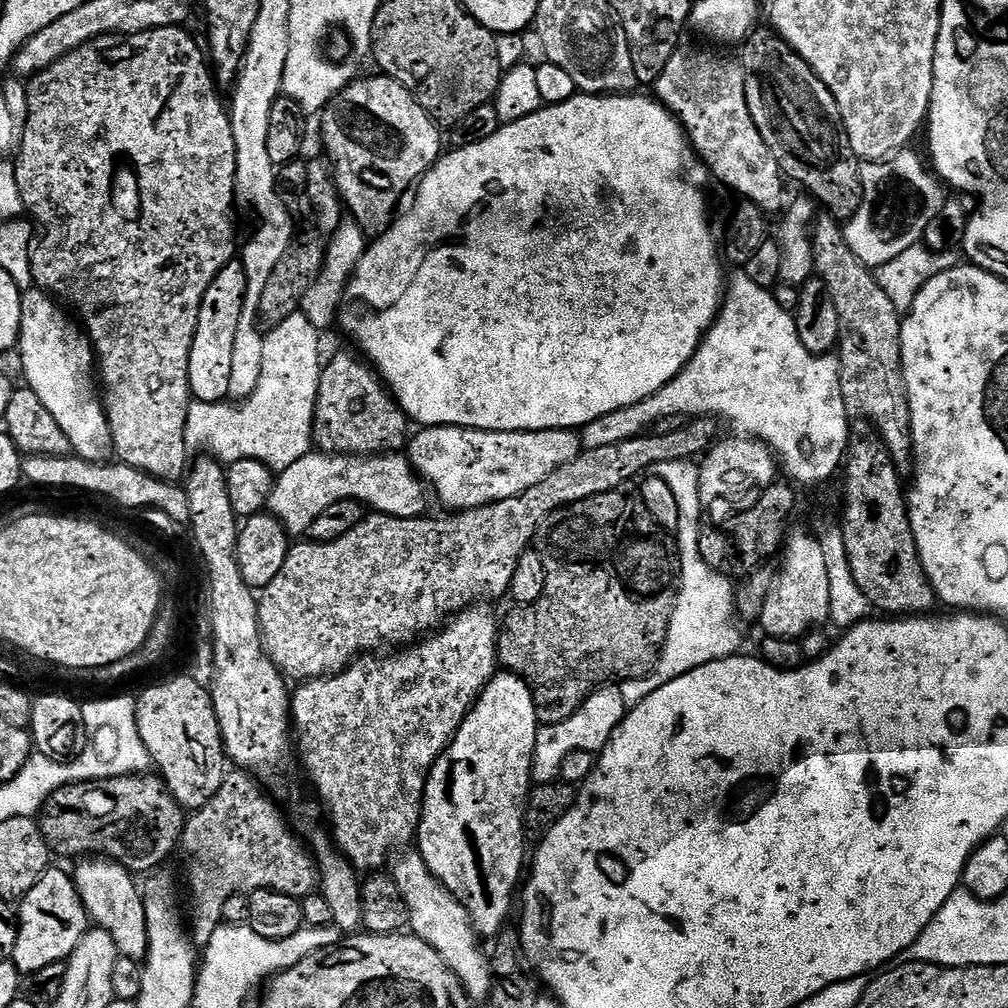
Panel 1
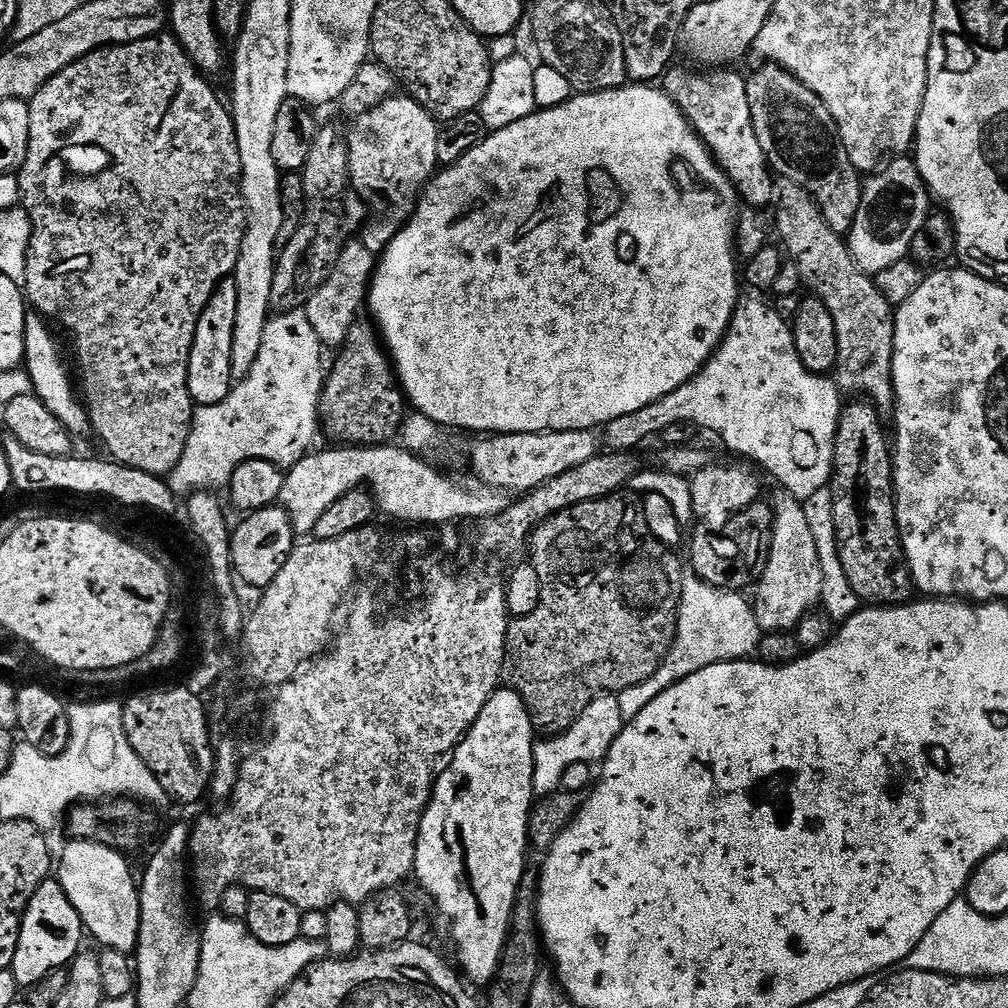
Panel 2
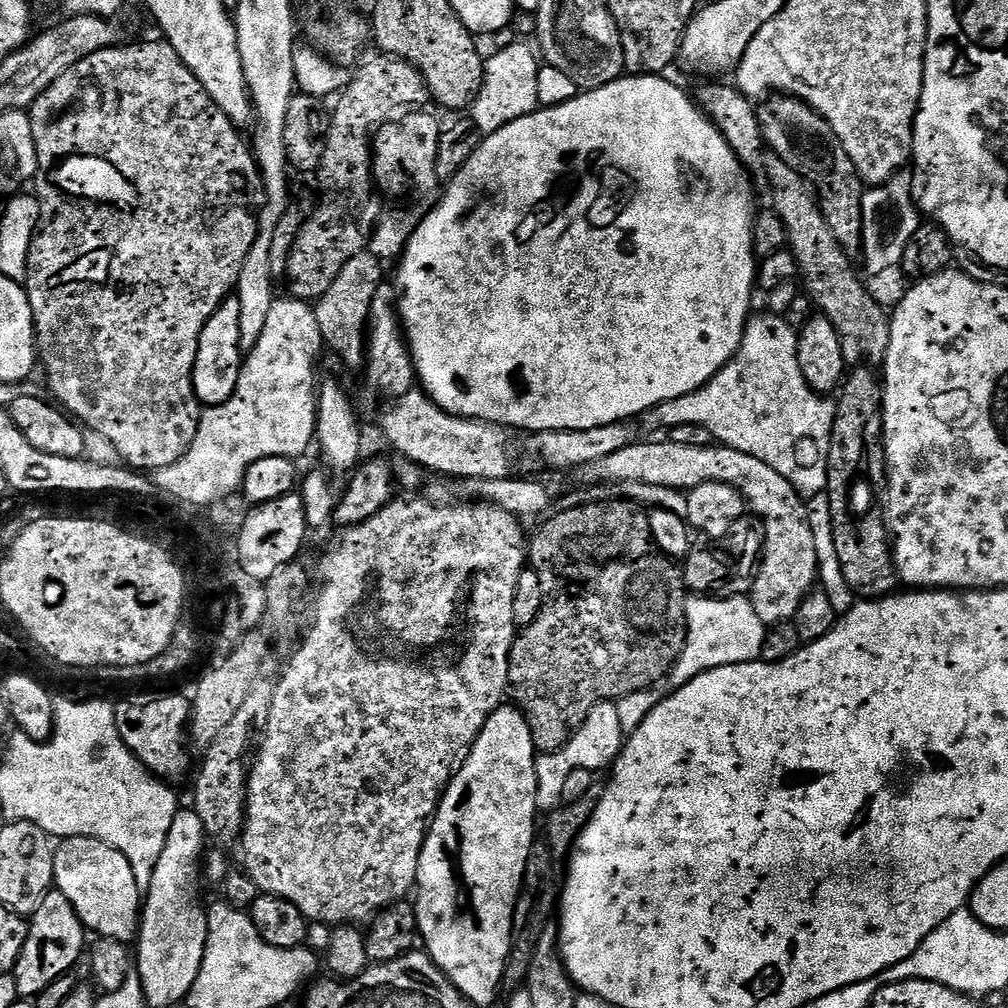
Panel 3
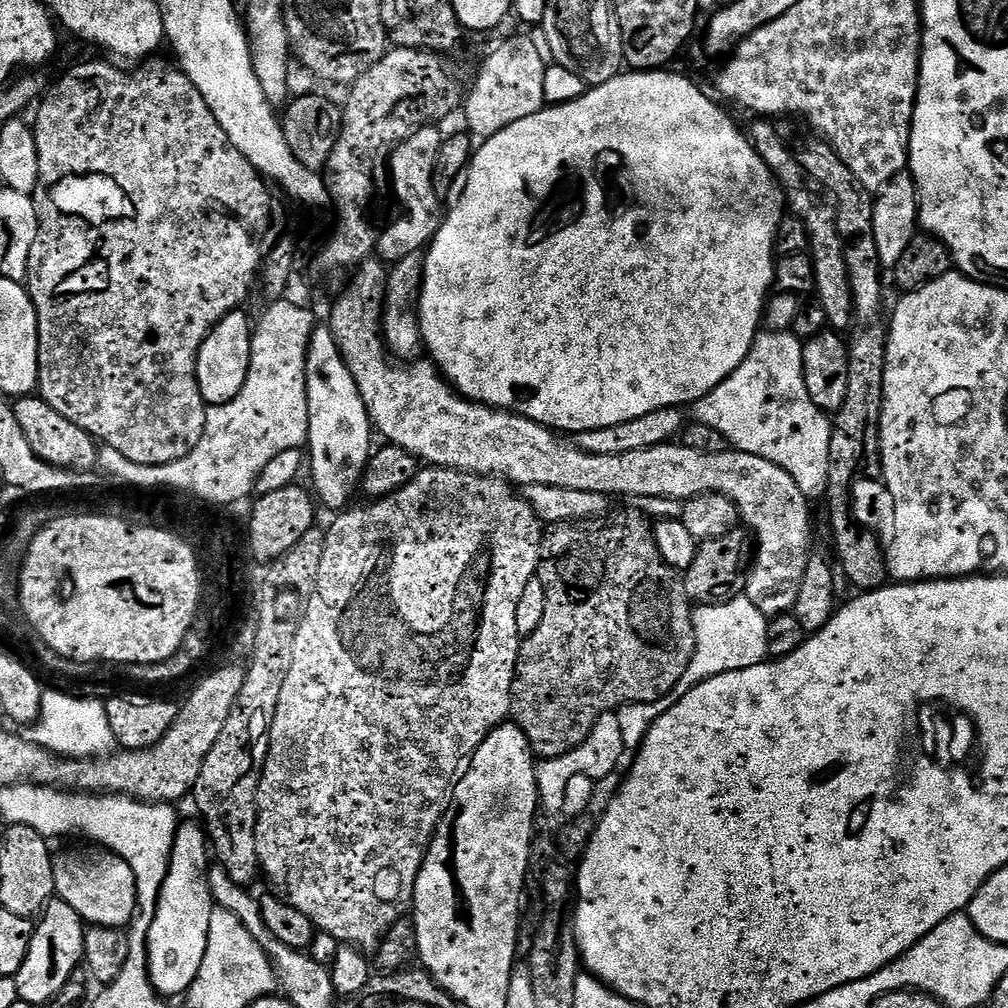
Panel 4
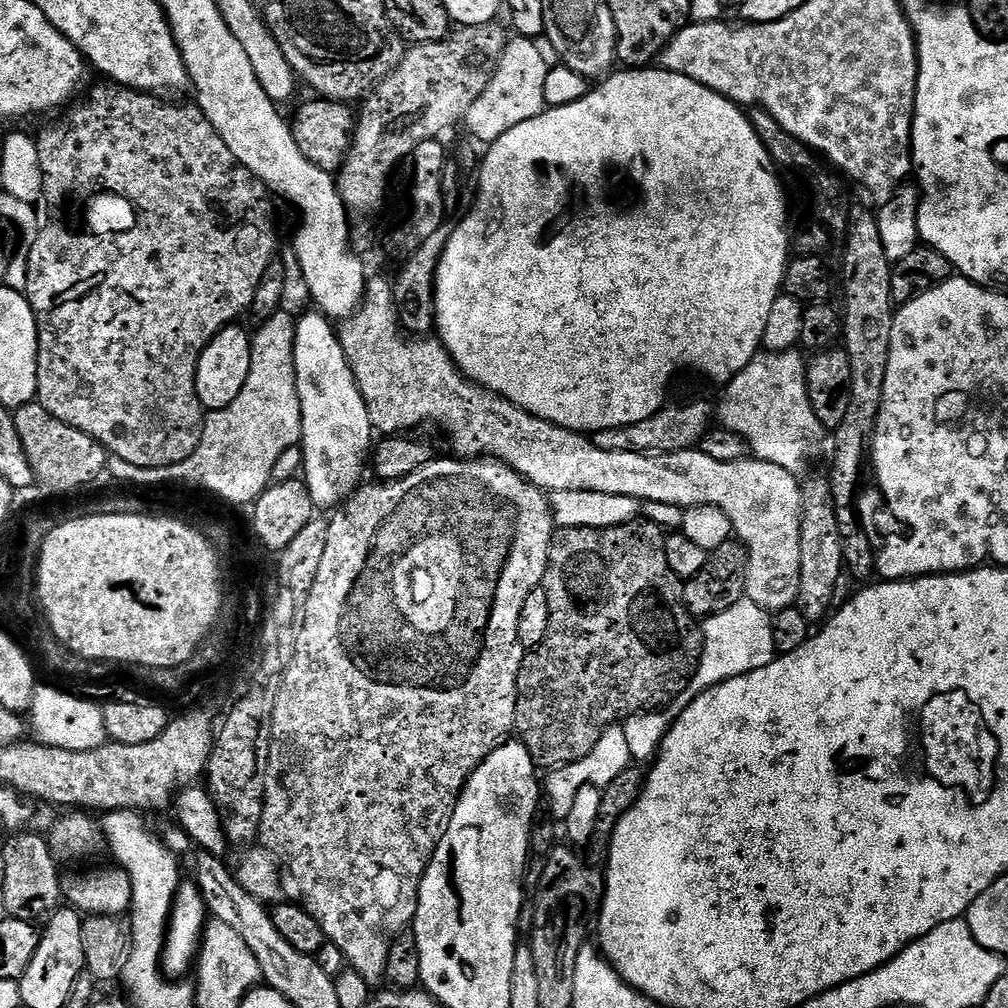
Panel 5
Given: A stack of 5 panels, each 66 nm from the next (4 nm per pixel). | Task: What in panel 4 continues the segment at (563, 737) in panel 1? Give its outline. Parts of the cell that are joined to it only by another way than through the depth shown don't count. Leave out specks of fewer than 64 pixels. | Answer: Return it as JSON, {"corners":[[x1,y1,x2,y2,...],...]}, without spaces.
{"corners":[[607,712,598,718,594,730,586,738,582,746,575,748,570,754,562,754,562,758,540,760,536,765,536,795,541,809,544,808,550,815,561,815,564,812,567,787,572,778,585,776,594,782,613,775,617,771,620,759,626,755,622,742,622,730,618,727,616,712]]}

